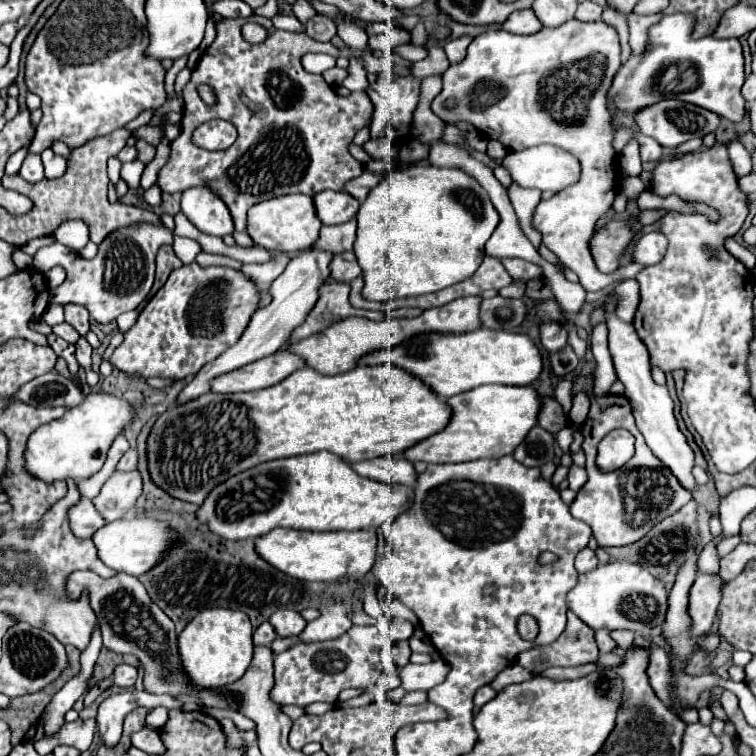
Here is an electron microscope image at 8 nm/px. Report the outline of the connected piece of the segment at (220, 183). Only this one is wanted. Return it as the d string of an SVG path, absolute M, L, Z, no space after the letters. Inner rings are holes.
M262 16L222 20L216 22L216 30L216 40L204 52L192 70L190 82L182 90L186 102L182 130L180 136L170 142L168 162L158 170L158 186L162 192L174 194L194 186L210 186L212 192L226 202L236 232L244 232L250 206L284 194L300 192L314 196L322 190L342 190L348 180L364 172L364 166L352 158L348 146L358 130L370 126L372 102L368 94L352 92L350 96L340 96L322 76L308 74L300 58L306 52L325 52L335 58L357 56L366 72L382 72L380 66L374 70L374 54L350 47L334 48L304 32L290 34L274 30L272 22ZM252 20L268 30L268 38L260 44L248 44L242 36L242 26ZM200 84L214 90L216 102L212 106L200 98ZM212 118L236 124L238 140L230 148L210 152L192 144L194 128Z

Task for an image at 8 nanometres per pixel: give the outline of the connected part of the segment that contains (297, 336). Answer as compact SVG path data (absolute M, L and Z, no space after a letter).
M328 280L320 288L320 298L314 304L314 310L306 316L304 324L300 324L288 338L288 344L300 342L302 338L326 330L330 324L344 320L348 316L364 316L370 320L380 320L380 312L370 312L370 310L360 310L354 308L348 300L350 294L350 284L340 284L334 280Z

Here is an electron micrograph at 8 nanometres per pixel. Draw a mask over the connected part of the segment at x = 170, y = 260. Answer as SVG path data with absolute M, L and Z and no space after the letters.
M162 246L156 256L156 280L154 280L154 286L144 301L150 300L164 286L170 272L176 268L180 268L180 260L176 258L172 246Z

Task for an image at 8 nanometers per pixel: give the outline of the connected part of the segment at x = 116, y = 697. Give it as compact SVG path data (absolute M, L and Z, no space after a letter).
M122 690L118 694L112 694L98 706L96 720L98 720L98 730L100 730L102 742L106 742L108 746L114 746L120 740L122 722L126 718L126 714L132 712L138 704L152 704L152 708L164 706L168 710L182 706L182 702L174 700L172 696L158 696L158 694L154 696L150 692Z

